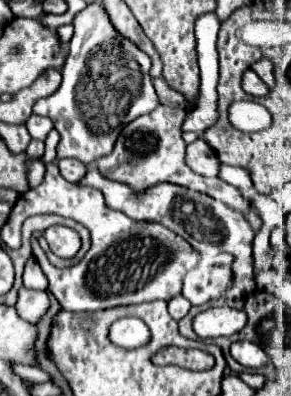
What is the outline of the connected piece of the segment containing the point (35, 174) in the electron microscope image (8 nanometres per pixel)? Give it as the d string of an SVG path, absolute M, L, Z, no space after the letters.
M42 160L30 164L30 186L38 186L42 180L44 180L44 172L46 172L46 166Z

